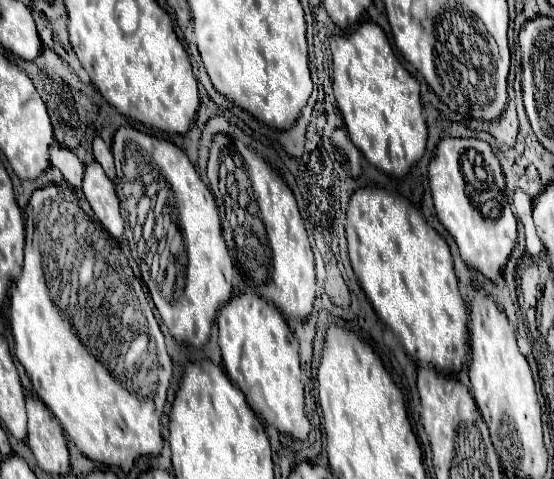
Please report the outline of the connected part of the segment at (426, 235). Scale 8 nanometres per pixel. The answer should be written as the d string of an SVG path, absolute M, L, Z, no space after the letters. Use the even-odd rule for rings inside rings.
M379 187L357 189L351 195L345 231L353 271L379 319L397 335L413 361L427 363L439 373L457 375L467 365L469 353L467 307L459 295L453 259L443 237L425 223L421 213L403 195L393 195Z

